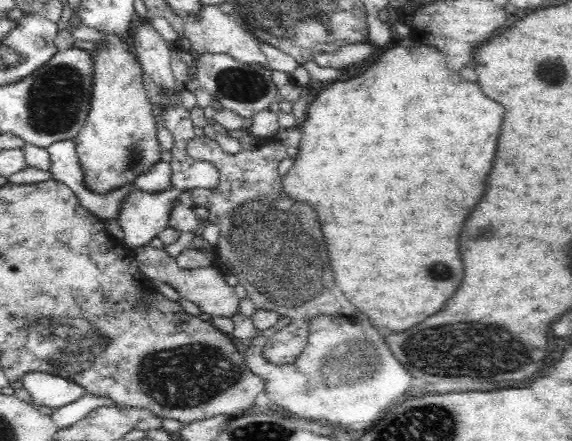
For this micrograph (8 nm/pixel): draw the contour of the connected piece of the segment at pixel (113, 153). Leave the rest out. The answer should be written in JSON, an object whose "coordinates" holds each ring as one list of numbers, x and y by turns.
{"coordinates":[[115,35,108,36,107,40,100,42,100,49,92,52,96,56,96,83,90,107,90,113,80,133,74,137,76,150,80,158,86,182,94,190,100,192,122,185,127,181,134,181,140,172,152,167,160,161,162,148,158,143,152,106,146,97,142,84,142,69,136,58,124,48,126,40]]}

